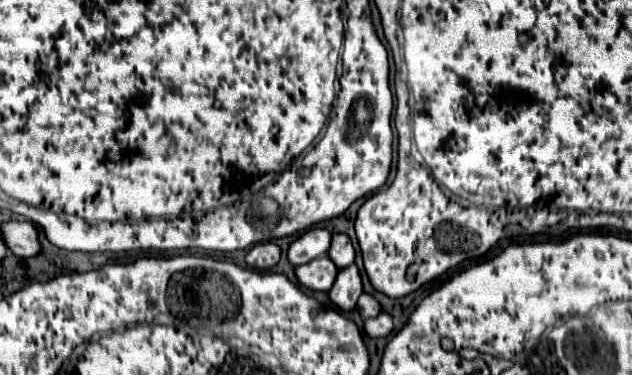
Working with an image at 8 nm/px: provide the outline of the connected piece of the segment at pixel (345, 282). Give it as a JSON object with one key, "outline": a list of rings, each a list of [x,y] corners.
{"outline":[[[351,264],[345,270],[339,270],[337,280],[335,280],[333,288],[329,290],[329,298],[341,310],[353,310],[361,292],[363,292],[363,282],[359,276],[359,268],[355,264]]]}

